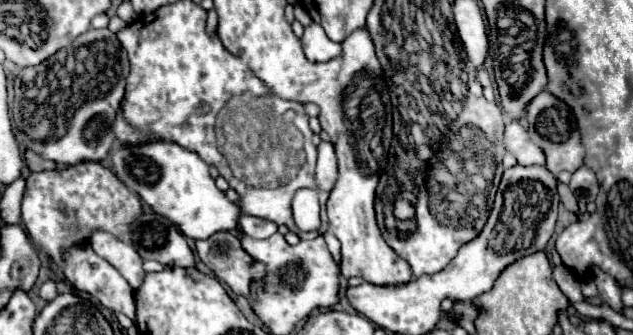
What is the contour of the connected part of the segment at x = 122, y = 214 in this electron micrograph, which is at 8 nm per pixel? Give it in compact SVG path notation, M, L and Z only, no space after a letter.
M83 161L73 167L65 167L65 169L31 173L27 177L27 189L25 189L23 203L21 203L21 217L23 217L23 223L27 227L31 241L41 251L45 251L51 257L51 261L55 261L55 263L63 261L63 253L67 249L87 243L95 231L113 233L117 239L129 243L131 241L131 223L137 217L141 217L141 213L143 213L141 199L133 191L129 191L125 185L121 185L121 181L117 181L117 177L113 175L111 169L103 167L97 161Z

